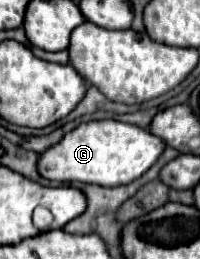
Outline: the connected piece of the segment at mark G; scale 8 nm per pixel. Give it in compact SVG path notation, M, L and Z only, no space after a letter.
M92 120L64 134L62 140L46 148L38 158L38 174L54 182L84 182L102 186L130 184L142 176L162 154L166 144L140 126L118 120Z

